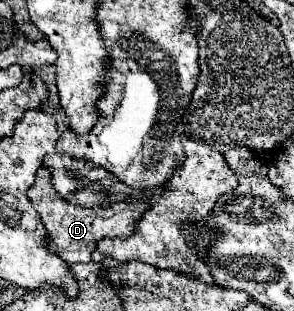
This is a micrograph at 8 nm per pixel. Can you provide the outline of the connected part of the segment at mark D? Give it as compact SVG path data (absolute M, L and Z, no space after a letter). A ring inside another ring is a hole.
M46 165L40 167L40 171L36 173L36 181L34 185L28 189L28 199L32 201L32 207L38 209L42 223L46 227L46 231L50 233L50 249L60 255L68 265L74 263L88 263L92 251L96 249L96 243L104 237L128 237L136 233L138 221L144 215L144 211L148 211L148 201L136 201L136 203L116 203L110 207L80 207L80 205L72 205L66 199L62 199L56 189L52 187L52 179L50 179L50 171Z

